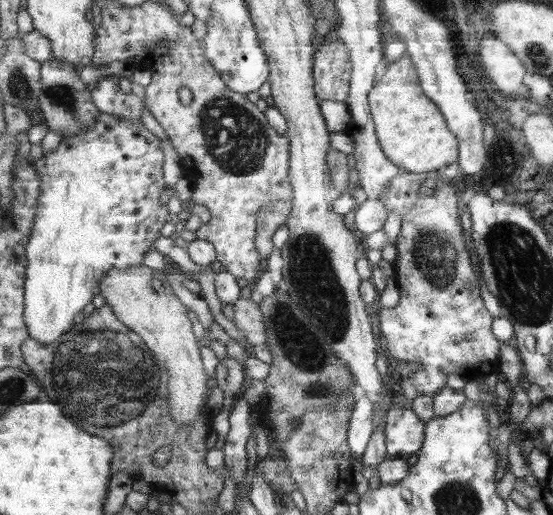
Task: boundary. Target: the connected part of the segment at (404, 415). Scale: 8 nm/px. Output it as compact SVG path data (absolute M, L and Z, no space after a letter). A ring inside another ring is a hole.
M394 402L384 417L385 458L405 460L417 454L425 437L425 424L413 408L404 409Z

